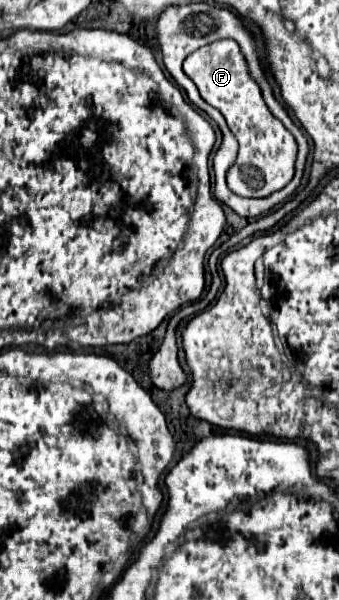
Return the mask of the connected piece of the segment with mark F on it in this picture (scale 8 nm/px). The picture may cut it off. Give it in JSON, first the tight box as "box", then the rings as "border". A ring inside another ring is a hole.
{"box":[183,40,297,198],"border":[[[219,40],[195,50],[185,58],[183,70],[199,88],[201,98],[223,114],[229,130],[239,142],[237,160],[227,172],[227,186],[245,198],[265,198],[271,192],[281,190],[293,178],[297,142],[265,106],[261,90],[249,76],[247,62],[237,42]]]}

